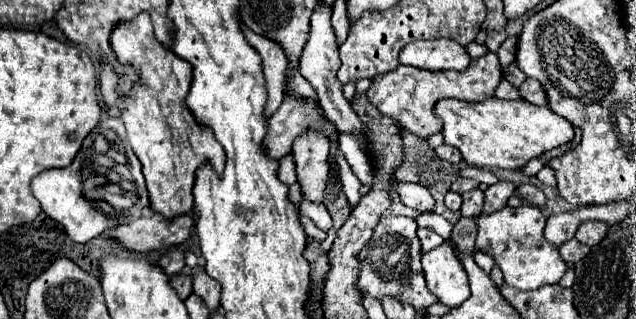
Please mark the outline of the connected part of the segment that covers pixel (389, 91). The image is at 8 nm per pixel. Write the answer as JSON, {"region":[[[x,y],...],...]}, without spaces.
{"region":[[[489,52],[481,58],[471,60],[469,68],[463,72],[455,72],[455,70],[431,72],[431,70],[419,70],[415,66],[399,66],[397,70],[391,70],[387,74],[373,76],[367,98],[383,116],[395,118],[403,130],[415,136],[429,138],[431,134],[437,134],[441,130],[441,120],[435,118],[433,114],[433,106],[437,100],[457,98],[457,100],[479,102],[493,94],[499,80],[501,80],[499,56],[495,52]]]}

